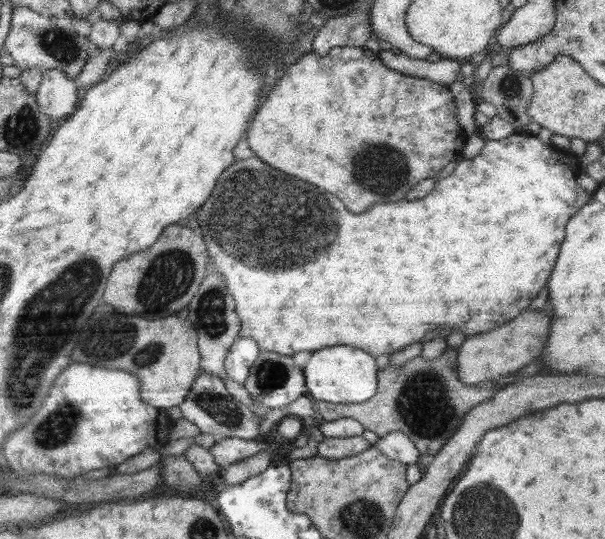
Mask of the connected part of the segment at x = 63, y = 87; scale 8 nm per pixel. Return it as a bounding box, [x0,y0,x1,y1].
[35,69,76,126]

